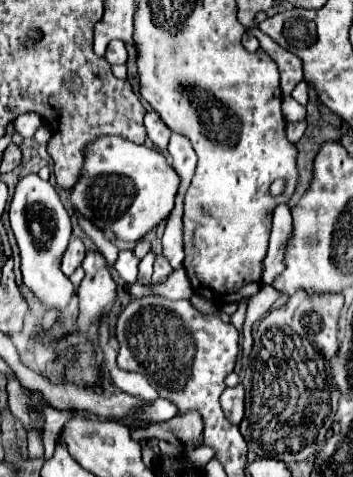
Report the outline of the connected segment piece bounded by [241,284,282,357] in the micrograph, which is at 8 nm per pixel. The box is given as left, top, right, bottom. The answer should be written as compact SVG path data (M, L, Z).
M264 284L263 288L256 295L248 299L249 303L243 325L243 341L241 344L241 349L245 357L249 357L253 348L252 326L269 312L273 303L281 295L281 292L277 291L271 285Z

